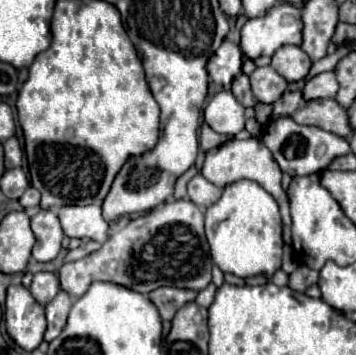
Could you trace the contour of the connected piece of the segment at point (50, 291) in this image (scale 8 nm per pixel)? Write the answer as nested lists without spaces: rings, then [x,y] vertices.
[[[52,272],[34,274],[34,280],[30,284],[30,292],[38,304],[46,306],[58,294],[58,290],[60,290],[60,286],[58,286],[56,274],[52,274]]]

